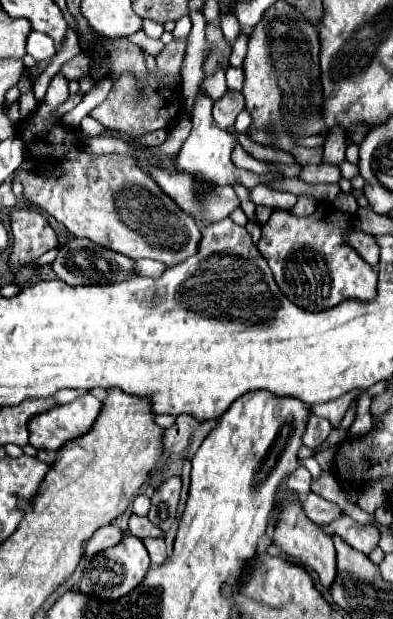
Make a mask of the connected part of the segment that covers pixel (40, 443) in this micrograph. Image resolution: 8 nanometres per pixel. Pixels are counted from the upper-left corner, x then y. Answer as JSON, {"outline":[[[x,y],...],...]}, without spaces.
{"outline":[[[86,392],[70,404],[54,406],[52,410],[36,414],[28,422],[30,444],[36,450],[58,450],[64,442],[88,432],[100,408],[102,402],[98,402],[90,392]]]}

